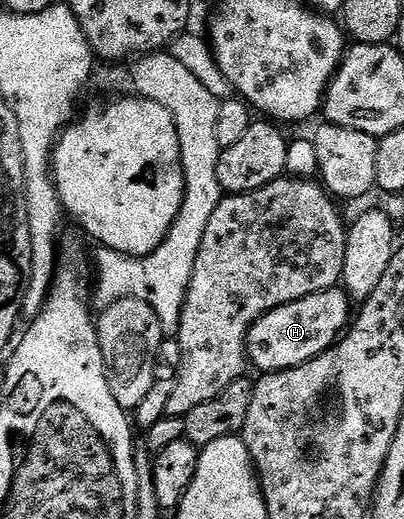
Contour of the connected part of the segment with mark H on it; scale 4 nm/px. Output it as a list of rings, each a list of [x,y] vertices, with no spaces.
[[[336,286],[327,288],[317,294],[309,294],[297,302],[289,302],[285,306],[277,306],[273,310],[269,310],[247,332],[248,361],[254,367],[256,364],[260,368],[258,370],[260,373],[266,374],[268,372],[289,370],[315,360],[344,335],[345,329],[353,316],[353,308],[351,312],[351,307],[353,307],[351,297],[347,295],[342,287]]]

